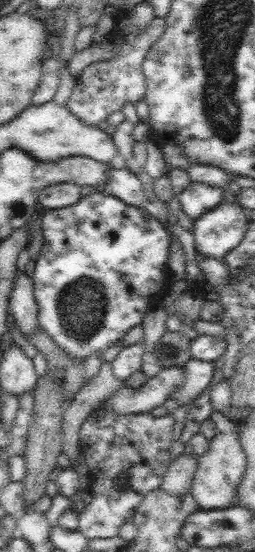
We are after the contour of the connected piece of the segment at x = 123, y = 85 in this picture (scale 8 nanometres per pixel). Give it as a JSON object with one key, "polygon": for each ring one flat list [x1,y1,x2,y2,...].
{"polygon":[[155,17,143,31,133,39,122,39,117,31,112,33,111,40,115,45,115,57,108,62,93,62,76,78,76,85,66,105,71,113,88,126,101,126,104,119,115,111,121,111,127,102,137,103,145,98,146,76,142,64,152,44,161,38,166,29,166,19]]}

